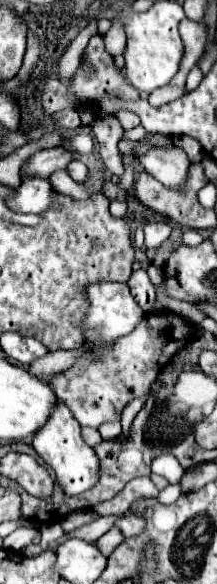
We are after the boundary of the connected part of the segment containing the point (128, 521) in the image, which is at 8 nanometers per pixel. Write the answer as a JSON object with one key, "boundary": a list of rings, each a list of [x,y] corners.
{"boundary":[[[125,515],[125,517],[119,517],[115,521],[115,527],[125,535],[125,537],[133,537],[133,535],[139,535],[145,525],[143,525],[143,519],[141,517],[135,517],[135,515]]]}

